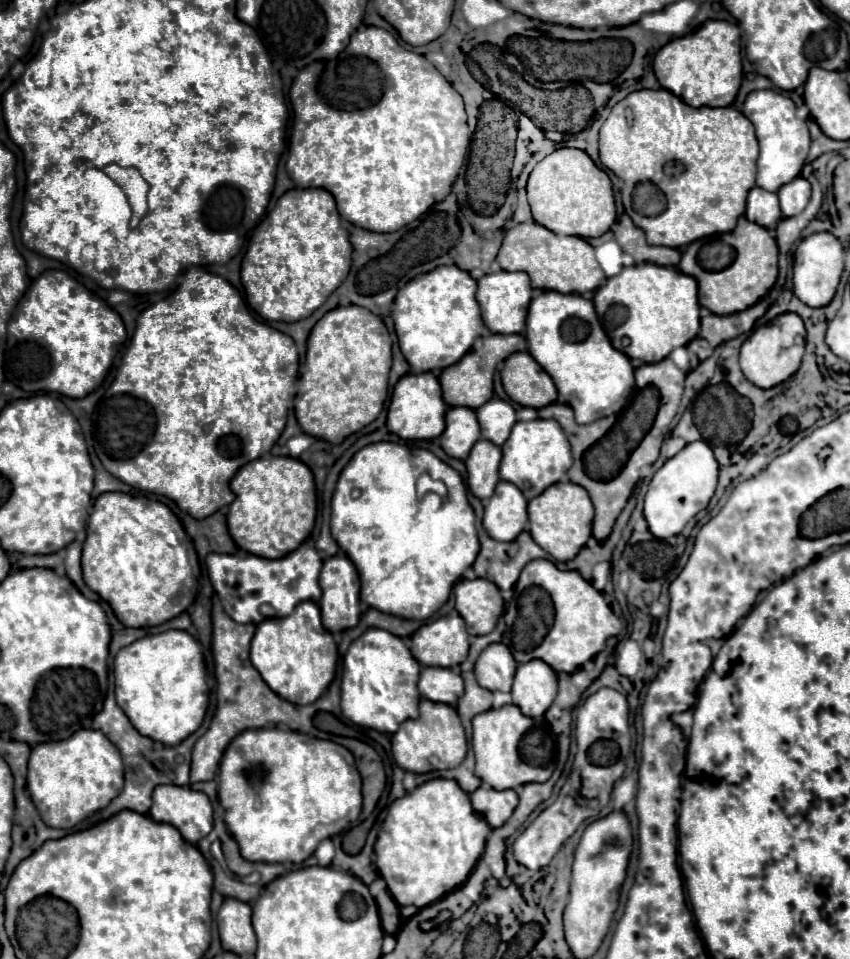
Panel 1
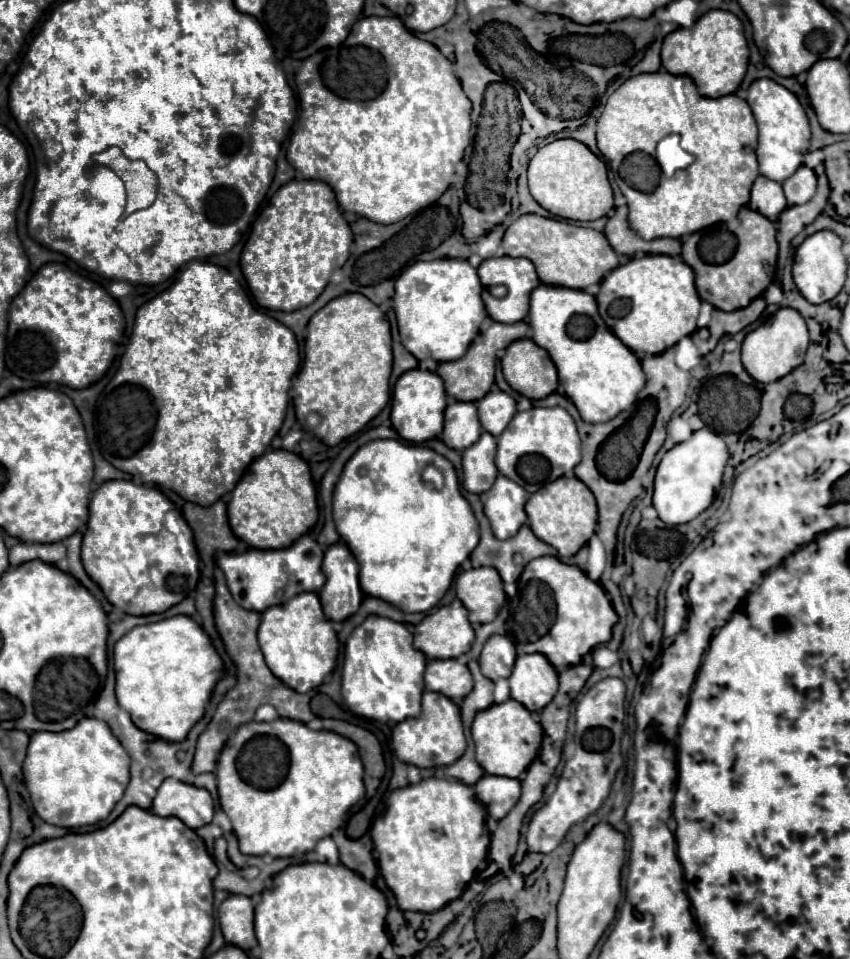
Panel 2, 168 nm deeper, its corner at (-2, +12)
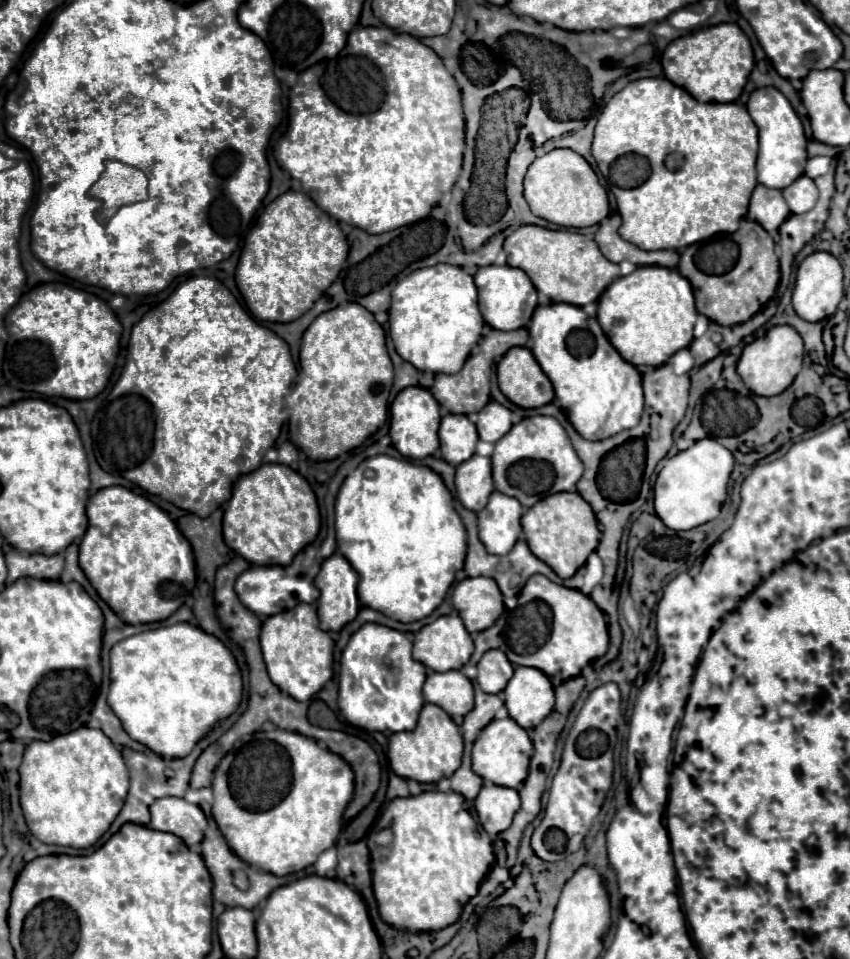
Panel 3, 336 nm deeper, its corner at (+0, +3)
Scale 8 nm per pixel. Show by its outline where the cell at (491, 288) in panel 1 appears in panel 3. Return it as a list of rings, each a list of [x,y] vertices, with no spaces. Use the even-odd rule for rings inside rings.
[[[508,265],[480,267],[478,273],[474,275],[474,283],[478,287],[478,303],[480,303],[482,317],[492,329],[514,331],[528,325],[532,311],[536,309],[538,303],[536,303],[536,289],[530,277],[522,269],[508,267]]]

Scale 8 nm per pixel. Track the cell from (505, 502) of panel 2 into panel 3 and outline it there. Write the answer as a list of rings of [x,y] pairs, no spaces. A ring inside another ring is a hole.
[[[494,491],[488,505],[478,513],[478,529],[488,553],[506,555],[522,533],[520,517],[524,509],[518,499]]]

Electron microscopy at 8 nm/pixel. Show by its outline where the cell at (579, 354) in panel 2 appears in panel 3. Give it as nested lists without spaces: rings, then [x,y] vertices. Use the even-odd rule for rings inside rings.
[[[550,303],[538,305],[532,321],[530,321],[530,337],[526,347],[534,353],[542,371],[550,377],[554,385],[553,403],[568,413],[574,429],[590,441],[612,437],[624,429],[634,427],[640,421],[644,409],[644,393],[642,393],[642,377],[634,365],[624,361],[620,353],[610,345],[606,335],[602,333],[596,317],[584,313],[582,307],[570,303]]]

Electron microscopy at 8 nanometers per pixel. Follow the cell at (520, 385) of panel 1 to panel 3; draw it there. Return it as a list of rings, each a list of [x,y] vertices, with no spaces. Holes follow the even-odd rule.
[[[514,347],[502,357],[498,363],[498,385],[512,403],[524,409],[536,409],[554,399],[550,379],[526,347]]]

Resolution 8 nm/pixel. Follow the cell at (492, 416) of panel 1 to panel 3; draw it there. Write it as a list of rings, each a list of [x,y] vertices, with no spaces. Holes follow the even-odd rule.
[[[490,401],[478,415],[476,415],[476,429],[482,441],[496,443],[500,437],[504,437],[512,427],[512,415],[510,409],[504,405]]]

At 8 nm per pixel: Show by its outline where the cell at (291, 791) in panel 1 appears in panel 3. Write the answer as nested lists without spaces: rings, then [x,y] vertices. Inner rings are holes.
[[[272,729],[272,731],[258,731],[258,733],[252,733],[252,735],[246,735],[242,737],[234,749],[230,753],[226,753],[226,757],[222,757],[222,761],[218,763],[218,769],[214,771],[214,779],[212,779],[212,791],[214,791],[214,805],[212,805],[212,815],[222,831],[222,835],[226,837],[230,849],[242,859],[246,861],[248,865],[258,865],[262,867],[264,871],[270,871],[274,875],[288,875],[288,873],[296,873],[300,869],[306,869],[308,865],[312,865],[318,855],[326,849],[330,849],[338,835],[340,835],[340,829],[342,829],[342,815],[344,815],[344,809],[348,807],[348,803],[352,801],[354,797],[354,773],[352,773],[352,767],[348,761],[344,761],[338,753],[332,753],[330,749],[322,749],[318,747],[318,743],[310,737],[304,737],[300,733],[294,733],[294,731],[284,731],[284,729]]]

